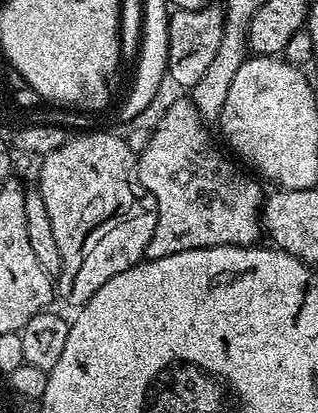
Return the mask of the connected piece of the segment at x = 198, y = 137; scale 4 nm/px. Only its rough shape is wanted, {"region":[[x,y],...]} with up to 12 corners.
{"region":[[197,105],[139,152],[155,196],[145,258],[262,241],[262,183]]}

